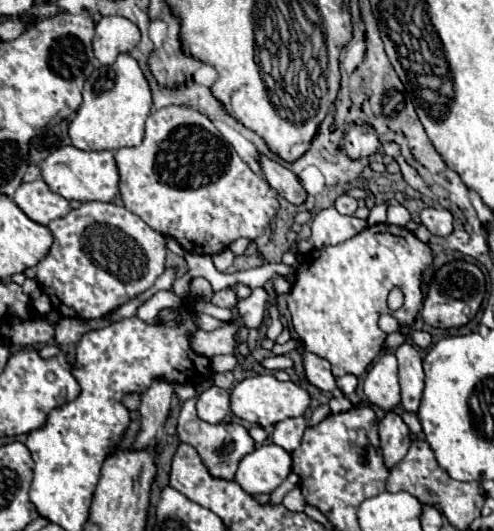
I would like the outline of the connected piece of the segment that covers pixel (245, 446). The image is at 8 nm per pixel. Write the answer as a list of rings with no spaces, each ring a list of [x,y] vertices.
[[[197,397],[183,403],[181,413],[179,413],[179,421],[177,421],[177,437],[179,437],[181,443],[187,443],[187,445],[195,447],[195,451],[199,453],[203,465],[211,473],[211,477],[233,481],[239,461],[247,453],[251,453],[255,449],[255,441],[251,439],[249,431],[241,423],[217,423],[217,425],[211,425],[211,423],[201,421],[197,417],[197,411],[195,411],[195,401],[197,401]]]

